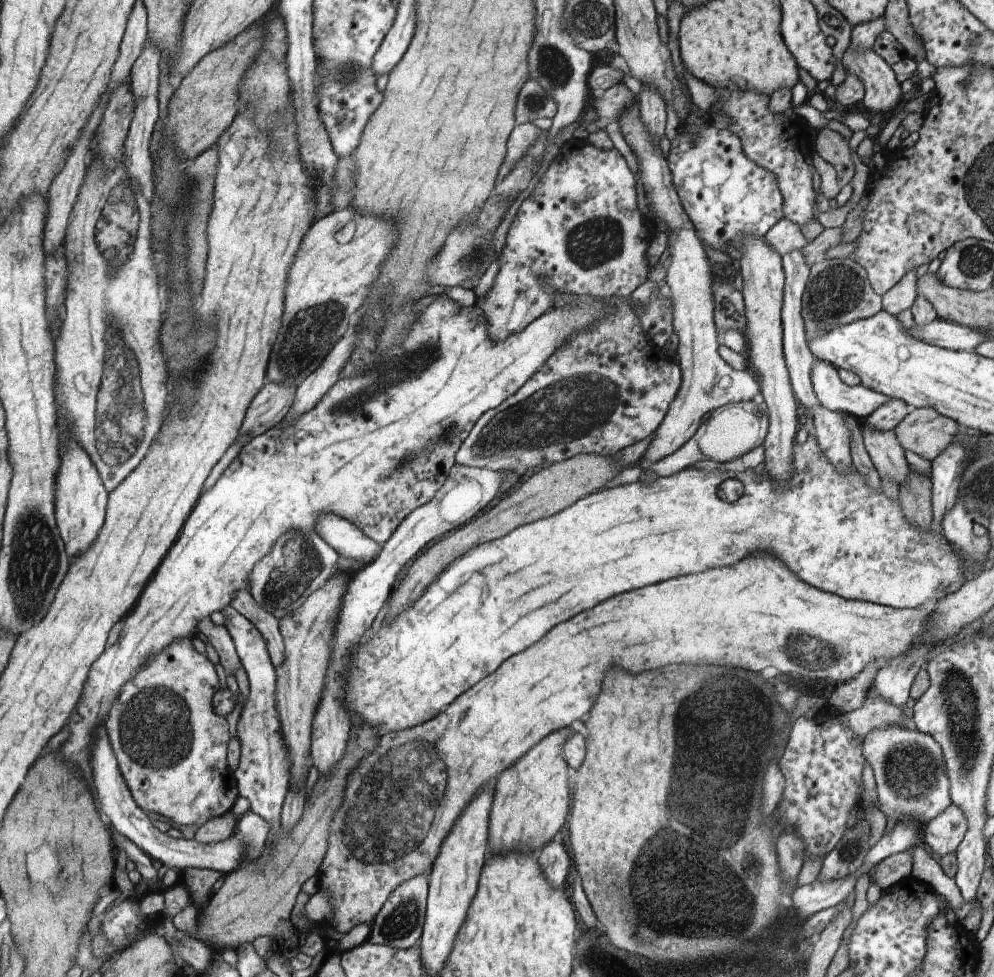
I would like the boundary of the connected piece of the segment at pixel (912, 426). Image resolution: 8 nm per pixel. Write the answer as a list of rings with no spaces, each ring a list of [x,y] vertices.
[[[932,408],[911,409],[893,429],[900,446],[933,461],[961,430]]]

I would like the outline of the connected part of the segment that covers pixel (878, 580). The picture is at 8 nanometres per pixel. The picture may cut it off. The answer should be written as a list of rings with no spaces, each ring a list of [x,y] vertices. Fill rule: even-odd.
[[[809,436],[804,444],[795,443],[792,468],[794,468],[794,472],[790,488],[786,488],[786,486],[776,488],[774,478],[770,478],[765,473],[764,468],[735,473],[730,471],[704,472],[704,470],[697,468],[685,468],[676,474],[672,474],[672,476],[658,477],[654,482],[636,481],[616,486],[616,488],[602,490],[602,492],[595,491],[577,500],[572,506],[548,518],[525,524],[513,530],[504,538],[480,544],[480,546],[473,548],[472,551],[466,552],[464,556],[450,563],[450,566],[446,567],[445,571],[441,572],[440,575],[437,575],[437,579],[426,588],[426,592],[408,610],[404,610],[400,616],[396,616],[392,620],[392,624],[387,624],[387,620],[385,620],[383,627],[378,630],[377,634],[372,634],[366,639],[364,644],[358,646],[358,650],[354,654],[354,660],[352,660],[352,668],[348,670],[348,676],[346,676],[346,692],[344,692],[346,710],[350,712],[352,717],[354,717],[354,714],[358,714],[358,717],[362,718],[366,724],[376,728],[380,736],[392,731],[404,731],[405,729],[418,726],[433,719],[436,715],[440,715],[446,707],[449,707],[462,695],[462,692],[465,693],[470,687],[480,683],[478,680],[482,680],[482,678],[490,676],[492,672],[496,672],[498,666],[506,658],[510,658],[512,654],[522,652],[530,644],[538,642],[556,624],[566,622],[568,618],[572,618],[572,616],[576,616],[576,614],[580,614],[580,612],[584,612],[588,608],[594,608],[596,604],[600,604],[600,602],[604,602],[604,600],[608,600],[608,598],[613,596],[661,583],[674,577],[730,566],[736,564],[738,560],[746,558],[747,555],[762,552],[763,549],[770,556],[780,558],[782,564],[786,564],[786,568],[790,572],[794,572],[800,580],[808,582],[810,586],[816,586],[820,590],[836,594],[848,600],[870,601],[897,609],[916,608],[917,606],[922,606],[928,600],[940,600],[946,596],[946,592],[948,592],[948,588],[952,584],[962,582],[964,572],[966,572],[966,564],[956,552],[952,552],[952,546],[948,544],[948,540],[943,535],[934,534],[932,531],[922,532],[922,530],[910,526],[906,516],[904,516],[904,512],[902,512],[902,508],[900,508],[899,499],[892,500],[882,491],[874,492],[864,482],[864,478],[860,476],[860,472],[854,466],[850,467],[850,470],[846,470],[846,472],[838,472],[830,464],[826,455],[822,454],[816,437]],[[727,478],[737,478],[744,487],[742,496],[734,502],[724,501],[724,497],[719,490],[720,484]]]

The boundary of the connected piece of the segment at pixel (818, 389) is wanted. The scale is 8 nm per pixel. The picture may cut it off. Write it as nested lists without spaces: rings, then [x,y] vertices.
[[[814,359],[811,382],[820,404],[831,411],[841,411],[855,416],[861,422],[882,404],[890,402],[890,396],[866,386],[848,386],[842,382],[838,368],[828,361]]]

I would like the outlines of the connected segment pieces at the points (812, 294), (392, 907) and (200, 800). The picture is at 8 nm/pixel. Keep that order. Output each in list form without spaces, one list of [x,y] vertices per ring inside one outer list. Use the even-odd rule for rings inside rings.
[[[825,256],[811,266],[801,312],[807,340],[814,340],[838,326],[870,318],[882,310],[882,297],[872,290],[867,272],[860,263],[856,264],[849,257],[828,259]]]
[[[414,876],[406,883],[398,884],[398,888],[386,900],[381,912],[374,918],[367,939],[370,944],[386,945],[392,948],[408,949],[421,940],[424,930],[425,914],[428,910],[429,877]]]
[[[178,638],[170,646],[164,648],[162,652],[158,652],[156,656],[152,656],[140,668],[138,674],[132,680],[126,682],[122,691],[118,694],[118,699],[114,700],[114,704],[112,704],[110,712],[108,712],[108,717],[105,719],[106,731],[110,744],[114,744],[114,752],[118,752],[117,760],[122,760],[122,776],[128,782],[134,800],[137,801],[137,804],[144,812],[160,814],[180,826],[195,826],[195,828],[198,828],[214,817],[222,816],[222,814],[227,815],[234,806],[236,799],[239,797],[239,792],[236,786],[234,772],[228,768],[228,762],[226,762],[228,740],[230,740],[230,736],[228,736],[228,722],[226,722],[226,717],[218,716],[214,712],[212,698],[216,692],[218,692],[218,676],[216,676],[216,670],[212,666],[212,662],[206,656],[202,656],[202,654],[196,652],[191,640],[188,640],[188,638]]]

